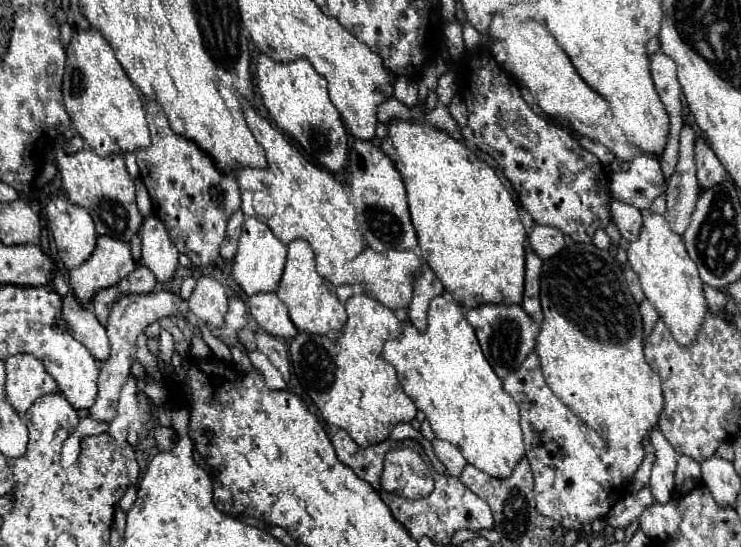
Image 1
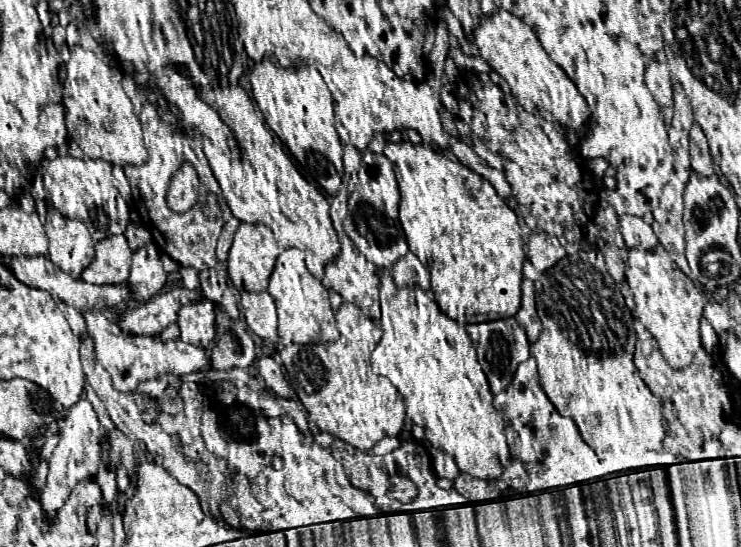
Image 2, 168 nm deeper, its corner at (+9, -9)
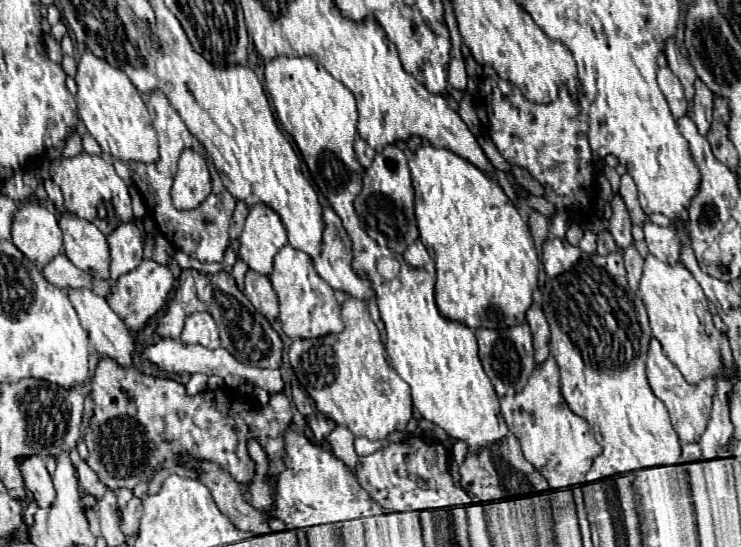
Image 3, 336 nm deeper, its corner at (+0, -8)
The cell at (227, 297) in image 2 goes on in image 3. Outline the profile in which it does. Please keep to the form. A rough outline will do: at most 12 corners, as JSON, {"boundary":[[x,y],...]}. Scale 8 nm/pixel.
{"boundary":[[238,258],[232,270],[238,290],[242,290],[248,266]]}

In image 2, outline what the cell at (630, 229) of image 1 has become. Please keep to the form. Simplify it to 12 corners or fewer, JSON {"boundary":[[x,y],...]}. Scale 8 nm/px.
{"boundary":[[621,217],[621,233],[631,249],[651,251],[657,239],[641,217]]}

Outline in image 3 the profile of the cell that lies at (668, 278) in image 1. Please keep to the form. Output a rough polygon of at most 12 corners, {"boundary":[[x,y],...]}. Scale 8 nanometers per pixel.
{"boundary":[[648,254],[652,336],[688,382],[716,376],[720,332],[684,264]]}

